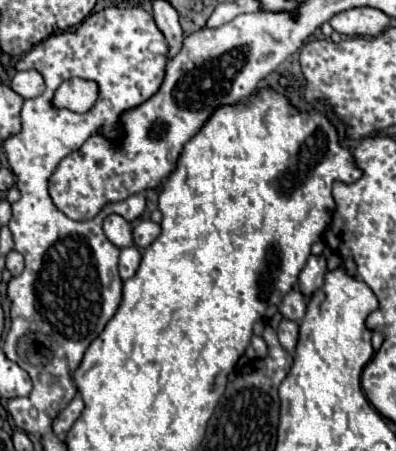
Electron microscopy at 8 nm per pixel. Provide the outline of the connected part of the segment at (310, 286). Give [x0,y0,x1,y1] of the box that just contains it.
[299,247,331,299]

